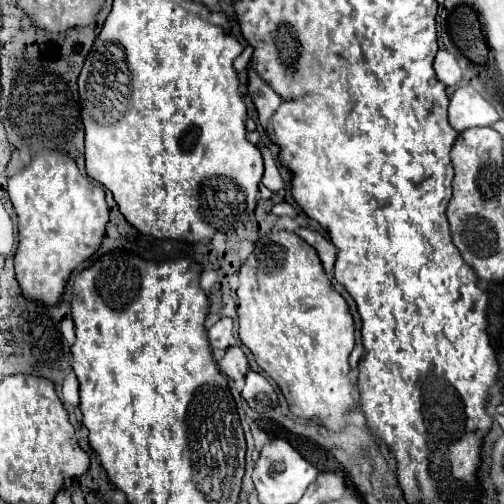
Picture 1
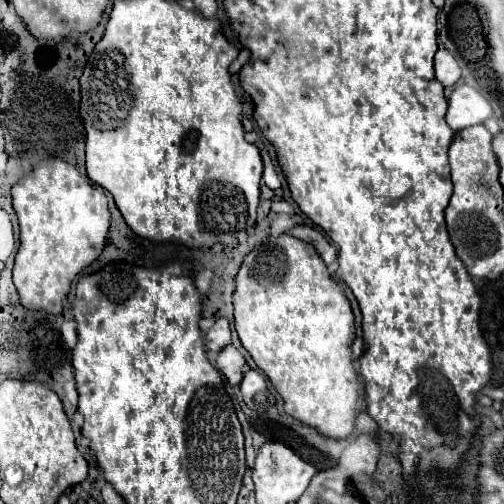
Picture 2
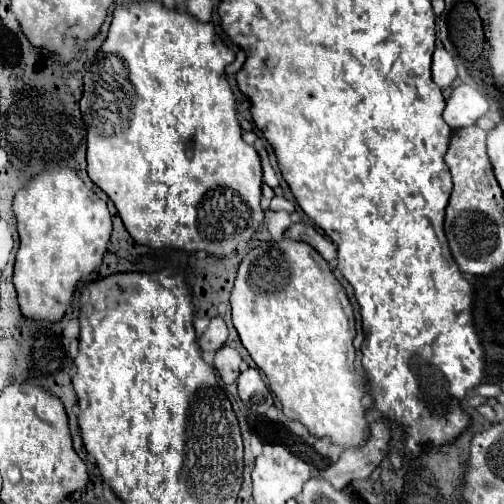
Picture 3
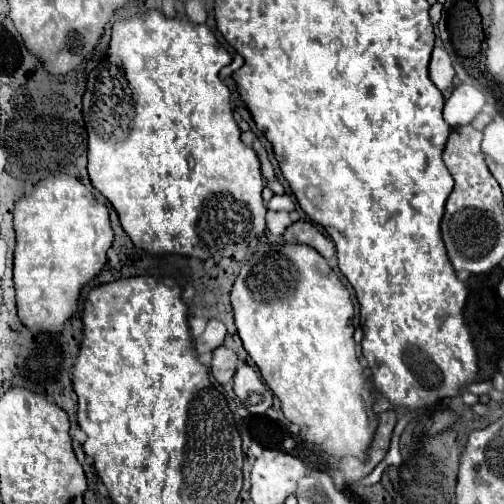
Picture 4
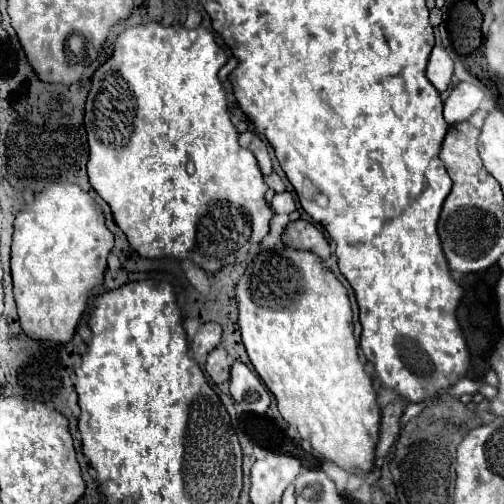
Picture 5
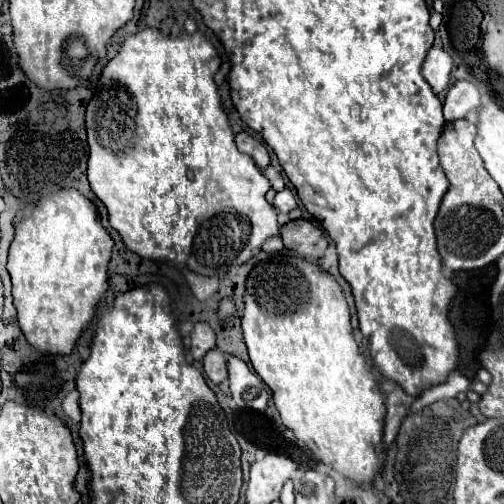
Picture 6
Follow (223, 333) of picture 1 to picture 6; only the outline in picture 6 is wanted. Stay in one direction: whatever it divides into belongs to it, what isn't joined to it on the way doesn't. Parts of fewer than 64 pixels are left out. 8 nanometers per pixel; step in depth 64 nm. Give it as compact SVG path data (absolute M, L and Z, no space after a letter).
M198 322L192 330L192 346L190 346L190 354L196 362L200 362L208 350L212 350L216 346L216 332L210 324L206 322Z

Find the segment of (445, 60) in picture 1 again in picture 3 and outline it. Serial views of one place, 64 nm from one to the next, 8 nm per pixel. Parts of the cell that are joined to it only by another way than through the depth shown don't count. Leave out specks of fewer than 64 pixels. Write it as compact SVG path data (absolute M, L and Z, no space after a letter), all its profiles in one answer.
M438 48L434 52L434 60L432 60L432 78L434 78L434 82L440 88L448 88L456 80L456 76L458 76L458 70L456 70L454 58L444 48Z

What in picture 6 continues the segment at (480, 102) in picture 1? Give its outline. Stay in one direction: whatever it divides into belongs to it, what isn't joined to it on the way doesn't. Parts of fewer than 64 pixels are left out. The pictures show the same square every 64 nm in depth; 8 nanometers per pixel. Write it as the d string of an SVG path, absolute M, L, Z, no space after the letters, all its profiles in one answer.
M460 80L456 82L444 100L444 118L446 122L462 120L470 110L480 106L480 92L472 82Z

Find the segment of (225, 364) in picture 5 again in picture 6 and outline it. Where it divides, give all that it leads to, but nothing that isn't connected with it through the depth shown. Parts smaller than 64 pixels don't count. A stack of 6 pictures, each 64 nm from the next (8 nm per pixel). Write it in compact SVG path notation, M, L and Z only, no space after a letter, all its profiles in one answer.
M218 348L210 350L204 356L204 374L214 382L214 384L222 384L228 378L228 356L224 352L220 352Z

